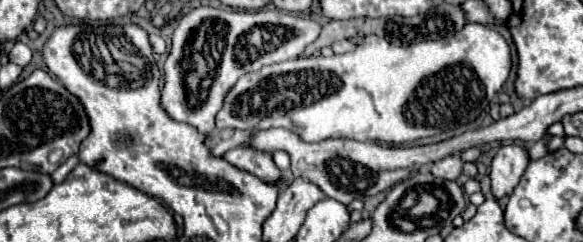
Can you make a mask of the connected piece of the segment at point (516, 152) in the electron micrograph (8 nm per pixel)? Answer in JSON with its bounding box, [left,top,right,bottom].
[490,143,530,197]

